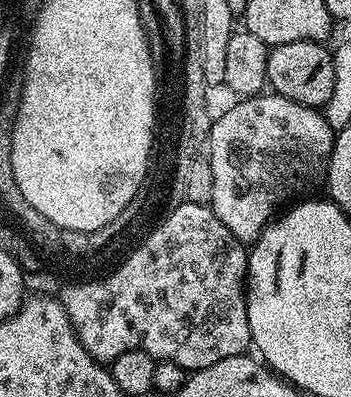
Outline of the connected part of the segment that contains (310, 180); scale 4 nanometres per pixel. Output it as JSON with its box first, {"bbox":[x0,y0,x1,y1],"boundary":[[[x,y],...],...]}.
{"bbox":[209,95,335,243],"boundary":[[[256,95],[236,100],[220,117],[211,122],[212,193],[209,208],[244,243],[253,243],[276,216],[279,204],[286,197],[298,198],[307,184],[320,184],[327,176],[327,162],[331,160],[331,148],[335,146],[335,133],[318,108],[302,105],[278,95]]]}

